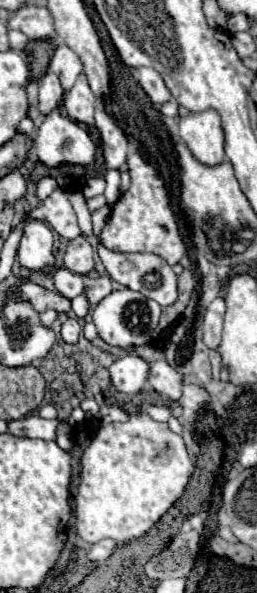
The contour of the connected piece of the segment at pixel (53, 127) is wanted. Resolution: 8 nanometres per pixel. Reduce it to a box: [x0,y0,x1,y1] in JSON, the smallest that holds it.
[34,110,96,168]

